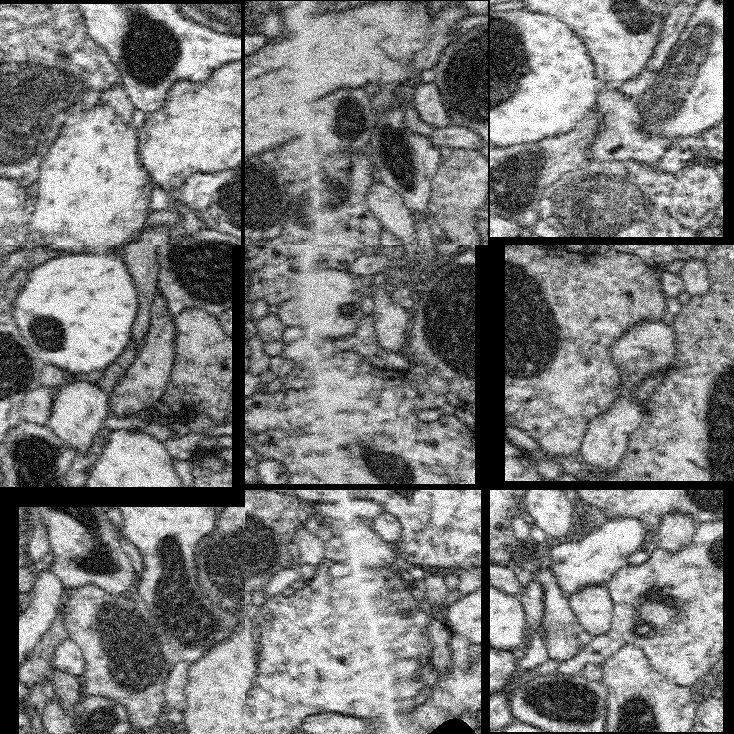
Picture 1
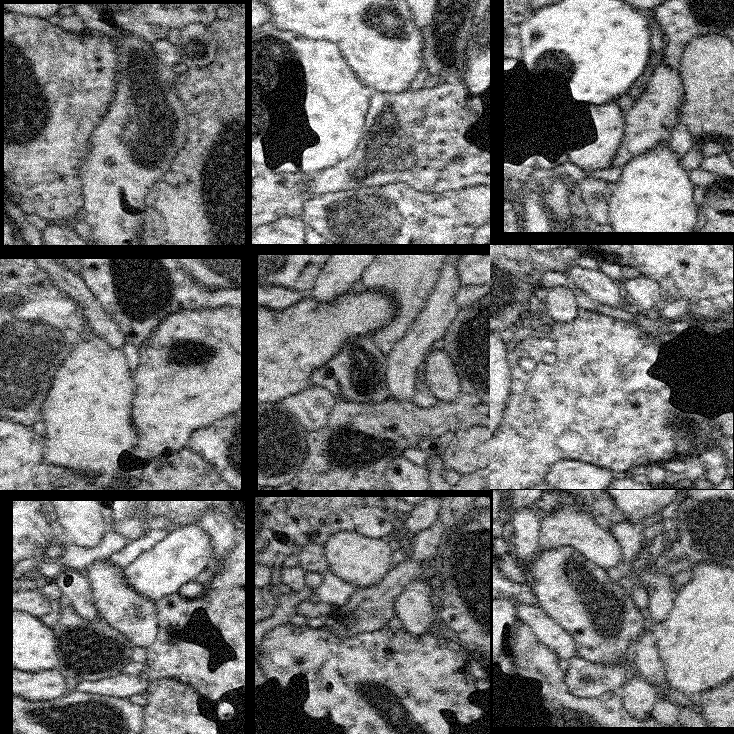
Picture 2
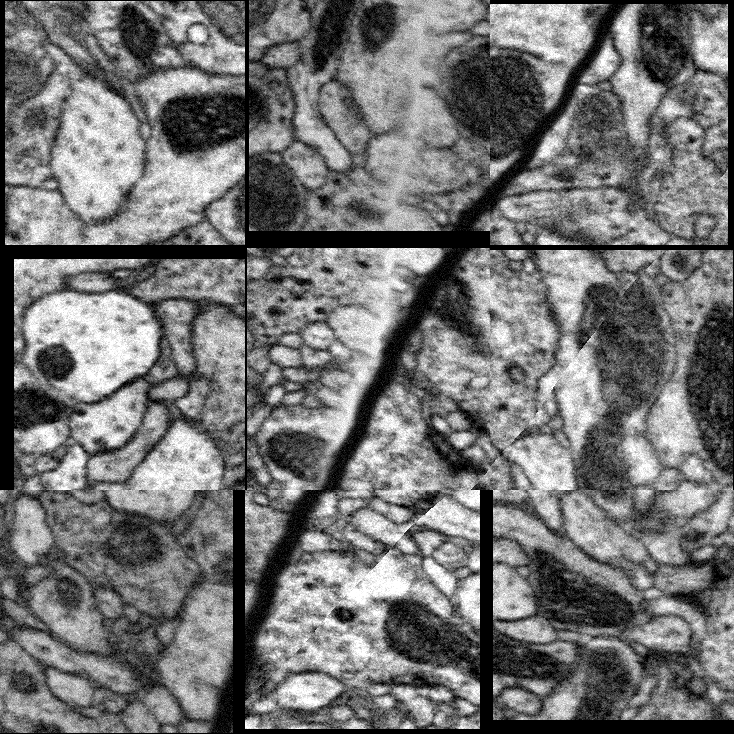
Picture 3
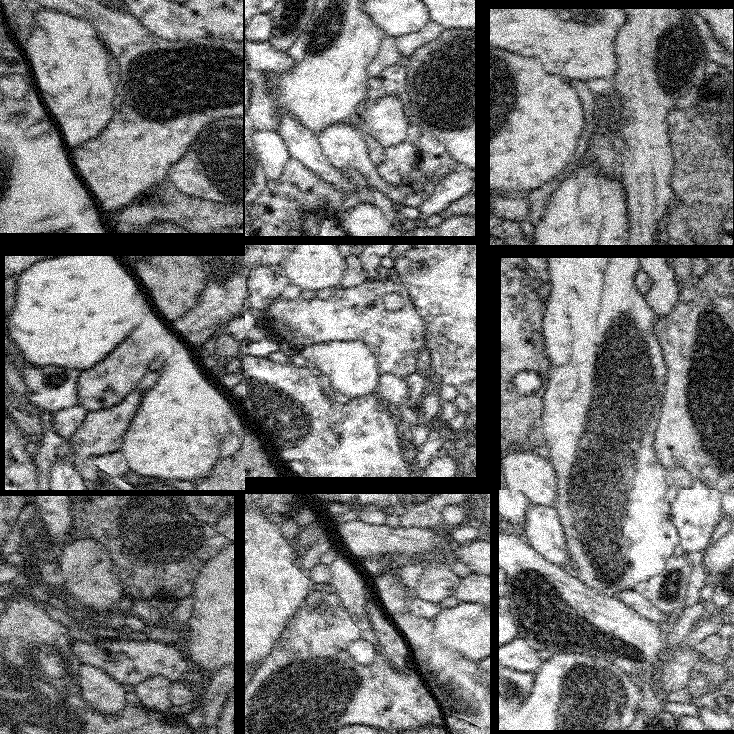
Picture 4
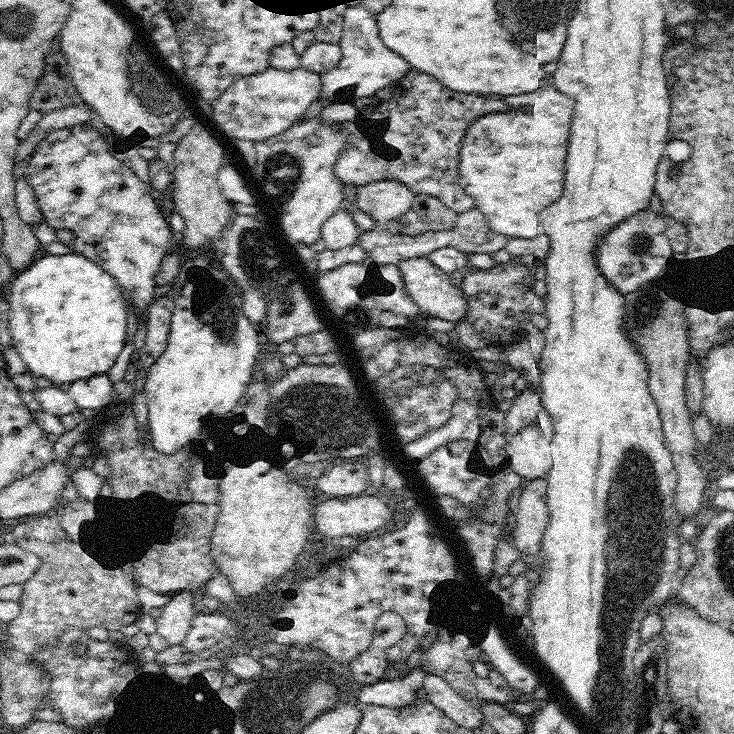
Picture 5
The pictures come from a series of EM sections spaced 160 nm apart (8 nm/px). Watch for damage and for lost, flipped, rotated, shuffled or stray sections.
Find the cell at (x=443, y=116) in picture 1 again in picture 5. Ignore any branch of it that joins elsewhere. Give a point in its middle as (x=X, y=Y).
(x=386, y=201)

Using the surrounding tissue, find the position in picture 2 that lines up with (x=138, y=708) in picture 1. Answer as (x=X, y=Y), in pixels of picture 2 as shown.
(x=611, y=674)

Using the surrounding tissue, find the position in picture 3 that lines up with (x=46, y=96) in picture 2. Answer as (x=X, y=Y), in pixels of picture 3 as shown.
(x=505, y=334)

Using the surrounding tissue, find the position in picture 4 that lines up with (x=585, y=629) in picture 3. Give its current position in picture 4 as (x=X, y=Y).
(x=564, y=656)

